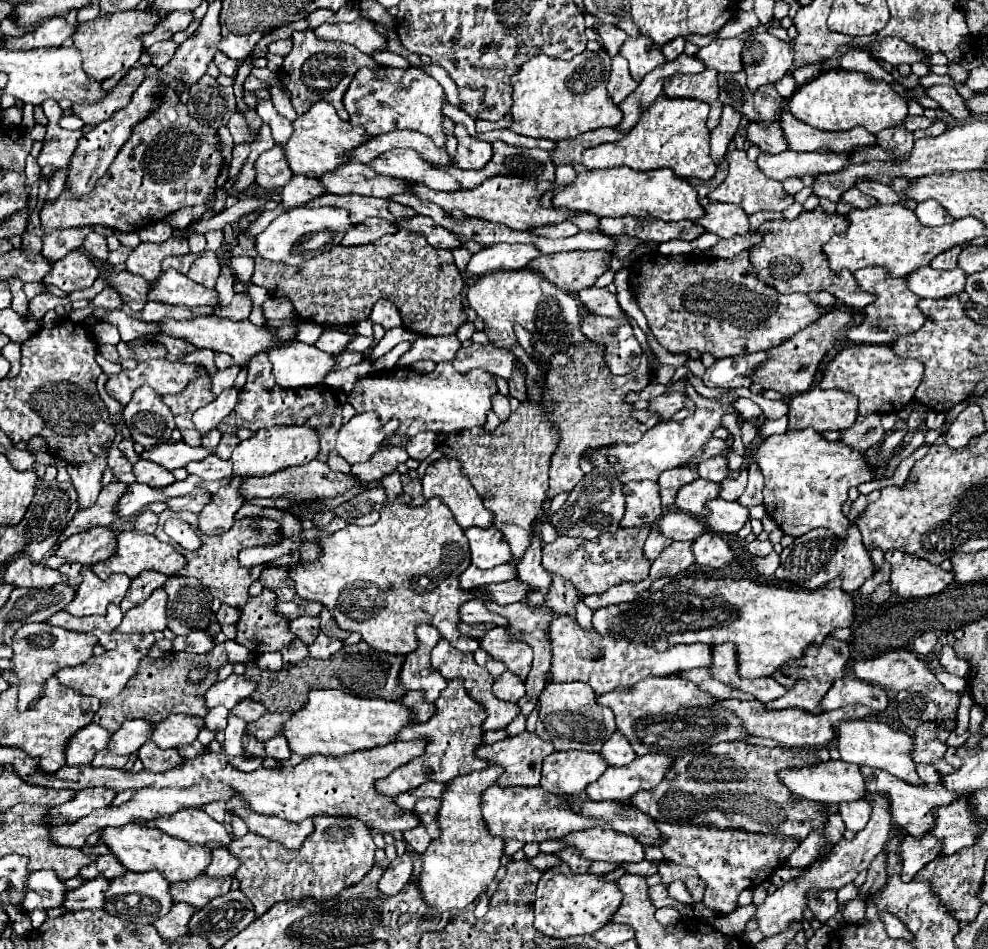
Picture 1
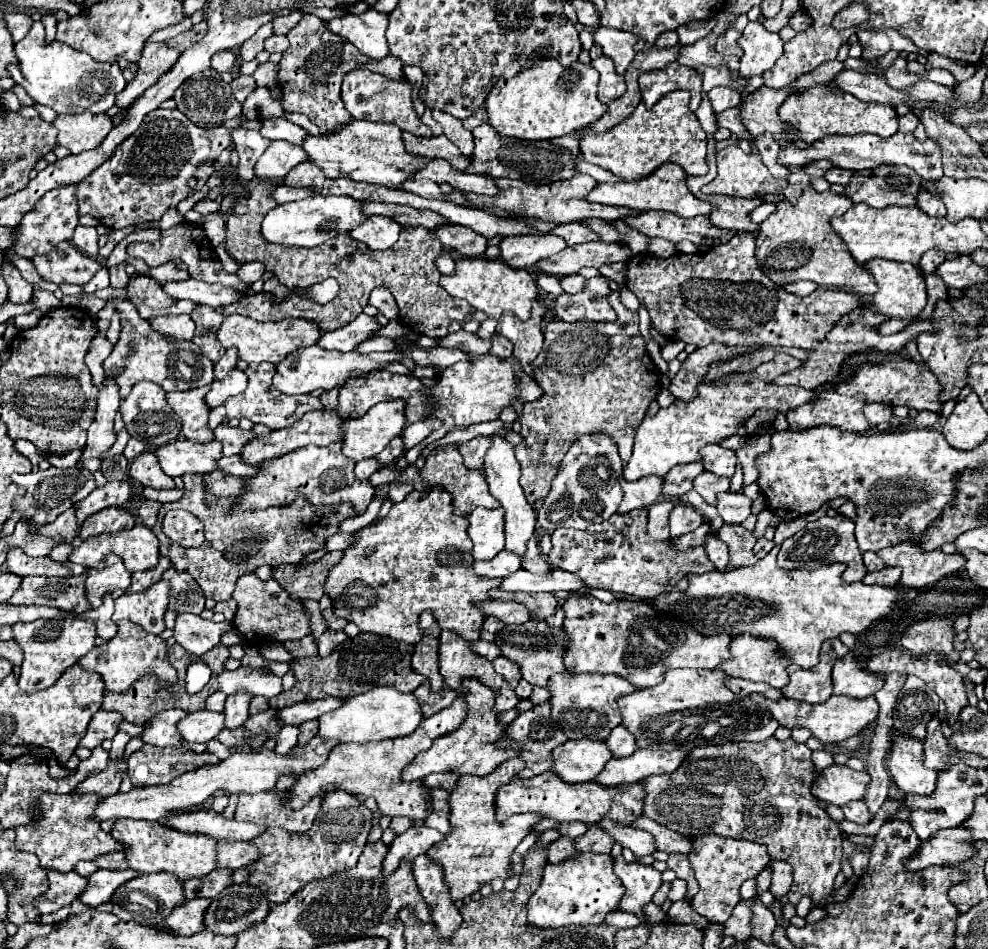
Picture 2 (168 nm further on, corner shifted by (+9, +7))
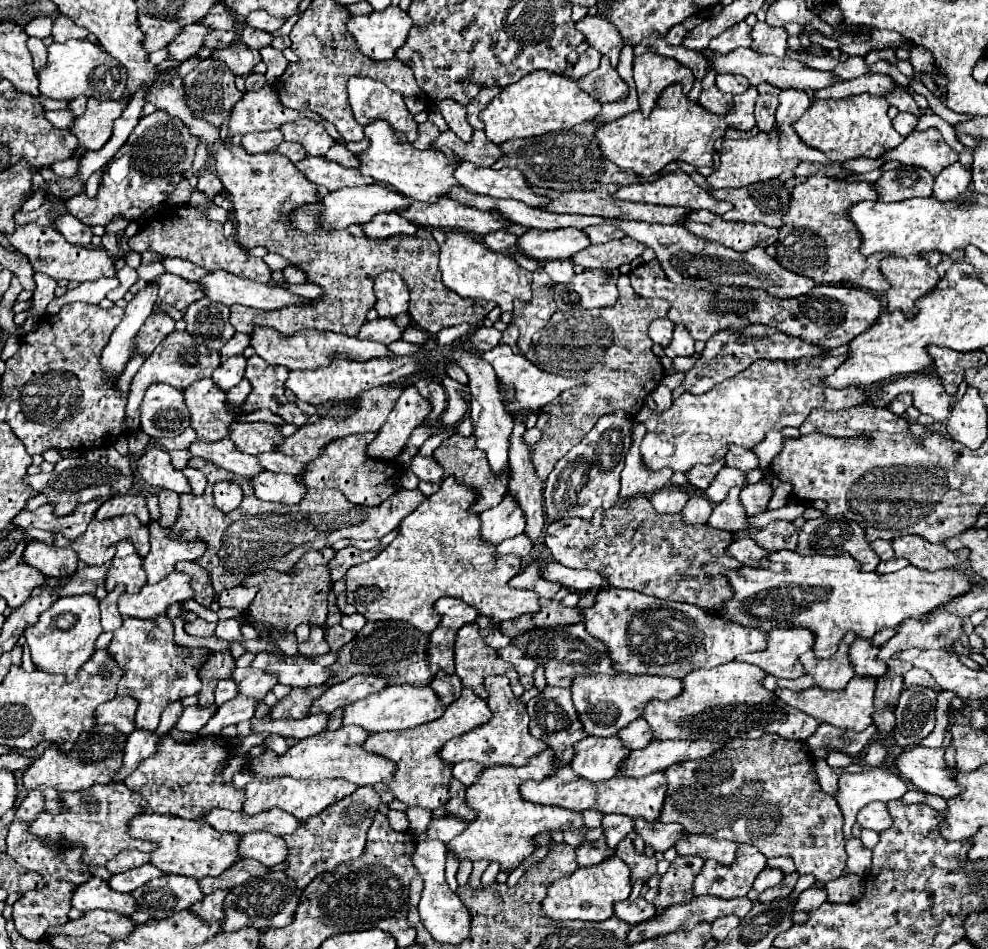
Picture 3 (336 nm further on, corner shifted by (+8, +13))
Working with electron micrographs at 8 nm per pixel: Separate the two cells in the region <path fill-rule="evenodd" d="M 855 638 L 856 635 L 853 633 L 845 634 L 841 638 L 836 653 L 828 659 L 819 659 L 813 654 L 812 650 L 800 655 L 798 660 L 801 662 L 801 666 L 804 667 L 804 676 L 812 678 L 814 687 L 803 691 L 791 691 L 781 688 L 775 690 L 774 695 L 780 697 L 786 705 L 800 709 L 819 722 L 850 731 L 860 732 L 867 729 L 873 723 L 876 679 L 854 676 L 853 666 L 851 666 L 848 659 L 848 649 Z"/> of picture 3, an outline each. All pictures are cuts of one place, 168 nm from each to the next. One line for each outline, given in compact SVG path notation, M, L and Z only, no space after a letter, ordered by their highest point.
M847 633L832 657L819 659L812 652L806 651L798 660L804 667L804 676L811 677L814 686L824 691L838 691L844 689L851 678L854 677L853 666L849 663L848 649L855 641L856 635Z
M854 676L844 687L838 691L824 691L817 686L803 691L791 691L781 688L774 691L774 695L780 697L786 705L800 709L803 713L814 717L819 722L828 723L839 729L850 731L863 731L872 725L874 713L874 693L876 690L876 679L873 677Z

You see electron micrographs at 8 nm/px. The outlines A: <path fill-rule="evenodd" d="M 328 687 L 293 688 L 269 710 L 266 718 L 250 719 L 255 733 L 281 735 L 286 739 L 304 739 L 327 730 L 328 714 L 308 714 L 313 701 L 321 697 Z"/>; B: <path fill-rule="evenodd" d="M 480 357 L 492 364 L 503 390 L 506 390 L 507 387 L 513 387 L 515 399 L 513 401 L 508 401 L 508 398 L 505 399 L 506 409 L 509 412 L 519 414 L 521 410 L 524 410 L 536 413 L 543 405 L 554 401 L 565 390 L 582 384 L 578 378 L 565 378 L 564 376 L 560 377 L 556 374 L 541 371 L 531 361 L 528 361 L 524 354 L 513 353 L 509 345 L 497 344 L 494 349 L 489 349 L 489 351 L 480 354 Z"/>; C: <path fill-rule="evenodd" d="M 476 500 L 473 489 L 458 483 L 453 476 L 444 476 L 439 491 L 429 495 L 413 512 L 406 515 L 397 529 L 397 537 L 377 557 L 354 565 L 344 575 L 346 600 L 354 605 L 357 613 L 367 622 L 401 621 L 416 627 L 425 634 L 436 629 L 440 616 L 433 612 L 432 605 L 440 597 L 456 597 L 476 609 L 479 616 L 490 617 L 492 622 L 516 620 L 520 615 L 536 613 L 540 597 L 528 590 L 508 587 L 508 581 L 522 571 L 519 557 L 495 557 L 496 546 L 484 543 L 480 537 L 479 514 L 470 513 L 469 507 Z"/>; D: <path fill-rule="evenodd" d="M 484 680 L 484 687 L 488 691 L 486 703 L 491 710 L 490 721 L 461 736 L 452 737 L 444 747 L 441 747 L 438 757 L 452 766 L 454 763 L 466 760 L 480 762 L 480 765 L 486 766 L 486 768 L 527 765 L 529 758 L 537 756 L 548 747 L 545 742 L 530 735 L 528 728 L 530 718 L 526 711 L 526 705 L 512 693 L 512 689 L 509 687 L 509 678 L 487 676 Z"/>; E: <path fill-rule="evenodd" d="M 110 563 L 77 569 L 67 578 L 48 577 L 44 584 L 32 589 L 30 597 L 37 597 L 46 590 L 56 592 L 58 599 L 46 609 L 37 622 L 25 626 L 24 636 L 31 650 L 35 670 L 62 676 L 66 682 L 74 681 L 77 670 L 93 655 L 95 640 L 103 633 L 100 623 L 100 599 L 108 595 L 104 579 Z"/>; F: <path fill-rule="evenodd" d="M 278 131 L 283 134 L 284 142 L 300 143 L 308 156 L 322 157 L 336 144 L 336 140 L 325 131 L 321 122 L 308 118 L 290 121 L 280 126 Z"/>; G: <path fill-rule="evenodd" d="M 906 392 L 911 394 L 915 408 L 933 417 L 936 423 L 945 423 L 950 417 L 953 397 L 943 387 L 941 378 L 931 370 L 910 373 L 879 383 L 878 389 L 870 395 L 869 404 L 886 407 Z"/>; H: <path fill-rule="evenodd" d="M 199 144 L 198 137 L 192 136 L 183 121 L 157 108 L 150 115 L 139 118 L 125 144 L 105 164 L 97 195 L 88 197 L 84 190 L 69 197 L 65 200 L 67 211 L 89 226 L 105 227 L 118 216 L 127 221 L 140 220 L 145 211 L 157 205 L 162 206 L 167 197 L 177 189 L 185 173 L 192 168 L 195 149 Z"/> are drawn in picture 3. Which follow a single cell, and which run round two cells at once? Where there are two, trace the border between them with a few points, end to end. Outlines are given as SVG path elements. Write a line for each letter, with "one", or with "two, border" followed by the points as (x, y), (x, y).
A: two, border (307, 713), (303, 718), (295, 719), (266, 718)
B: one
C: one
D: one
E: two, border (58, 597), (92, 594), (99, 599)
F: one
G: one
H: one

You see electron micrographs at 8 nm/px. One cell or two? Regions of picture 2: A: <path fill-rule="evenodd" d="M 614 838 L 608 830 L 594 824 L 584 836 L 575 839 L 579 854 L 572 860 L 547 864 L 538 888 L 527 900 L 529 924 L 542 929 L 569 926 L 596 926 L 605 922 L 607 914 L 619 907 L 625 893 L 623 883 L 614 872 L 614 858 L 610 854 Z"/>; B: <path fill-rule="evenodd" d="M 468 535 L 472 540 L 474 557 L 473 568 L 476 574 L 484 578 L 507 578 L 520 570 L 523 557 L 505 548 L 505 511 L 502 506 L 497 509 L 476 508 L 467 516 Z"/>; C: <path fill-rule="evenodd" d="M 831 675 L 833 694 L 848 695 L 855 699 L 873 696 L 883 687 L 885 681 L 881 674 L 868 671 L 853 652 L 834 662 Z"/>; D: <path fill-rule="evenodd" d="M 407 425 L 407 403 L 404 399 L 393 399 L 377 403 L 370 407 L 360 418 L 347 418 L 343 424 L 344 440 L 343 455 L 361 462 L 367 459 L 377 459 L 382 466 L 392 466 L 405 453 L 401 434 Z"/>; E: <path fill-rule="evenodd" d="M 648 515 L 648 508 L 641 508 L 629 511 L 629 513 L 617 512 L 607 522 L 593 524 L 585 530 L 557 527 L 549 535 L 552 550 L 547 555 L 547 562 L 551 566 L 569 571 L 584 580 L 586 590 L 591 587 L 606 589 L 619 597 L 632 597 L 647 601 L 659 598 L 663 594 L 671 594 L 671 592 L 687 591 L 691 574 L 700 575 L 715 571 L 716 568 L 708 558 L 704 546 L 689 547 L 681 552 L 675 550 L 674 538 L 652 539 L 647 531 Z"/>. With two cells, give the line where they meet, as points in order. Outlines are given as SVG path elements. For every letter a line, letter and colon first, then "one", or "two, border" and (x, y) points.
A: two, border (579, 852), (594, 852), (609, 854)
B: two, border (505, 548), (492, 558), (475, 560)
C: one
D: two, border (400, 436), (396, 436), (374, 457)
E: one

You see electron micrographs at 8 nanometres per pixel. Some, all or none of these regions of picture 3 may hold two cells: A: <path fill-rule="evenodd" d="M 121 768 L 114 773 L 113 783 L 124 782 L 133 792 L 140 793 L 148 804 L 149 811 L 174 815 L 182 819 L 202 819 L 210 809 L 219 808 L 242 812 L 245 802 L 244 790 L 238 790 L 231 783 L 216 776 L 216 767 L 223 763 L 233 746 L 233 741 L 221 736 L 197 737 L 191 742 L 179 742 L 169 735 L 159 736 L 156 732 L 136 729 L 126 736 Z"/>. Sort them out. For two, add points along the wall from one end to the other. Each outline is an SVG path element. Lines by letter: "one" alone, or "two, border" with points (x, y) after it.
A: two, border (160, 736), (152, 754), (146, 757), (124, 779), (124, 782)

